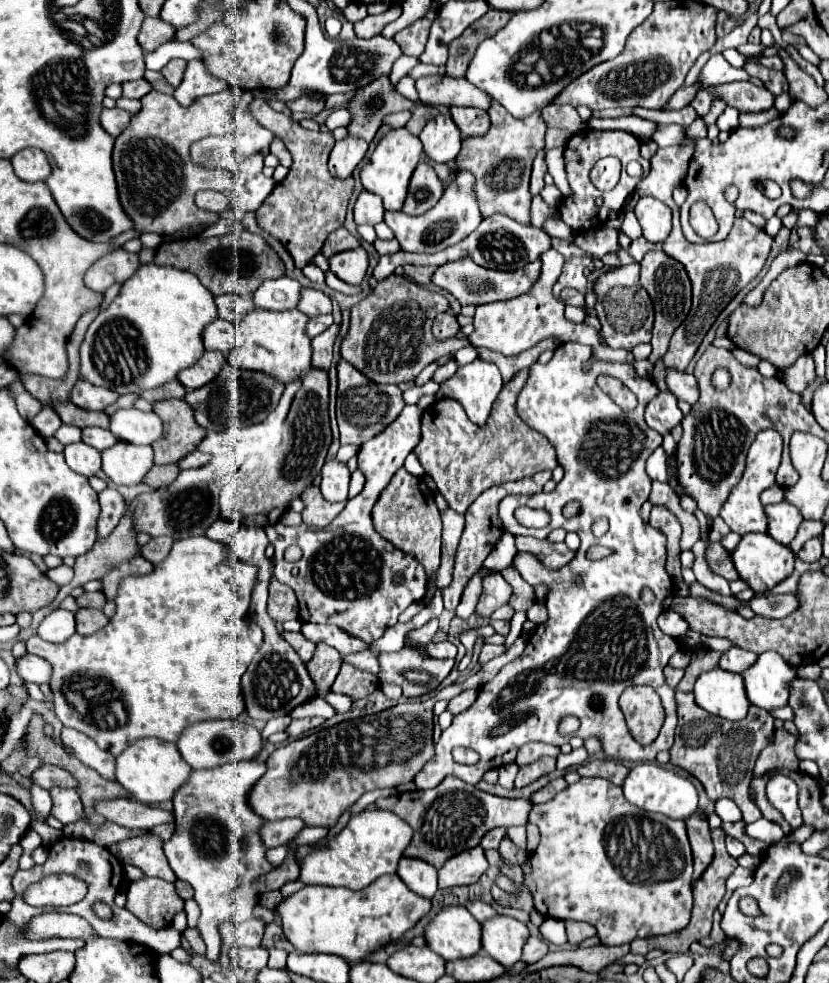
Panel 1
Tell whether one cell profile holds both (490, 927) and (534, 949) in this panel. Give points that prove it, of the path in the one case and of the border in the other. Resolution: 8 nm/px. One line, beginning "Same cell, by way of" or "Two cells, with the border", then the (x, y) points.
Two cells, with the border (520, 961), (522, 956), (522, 949), (524, 948), (525, 942), (528, 940), (529, 936)

